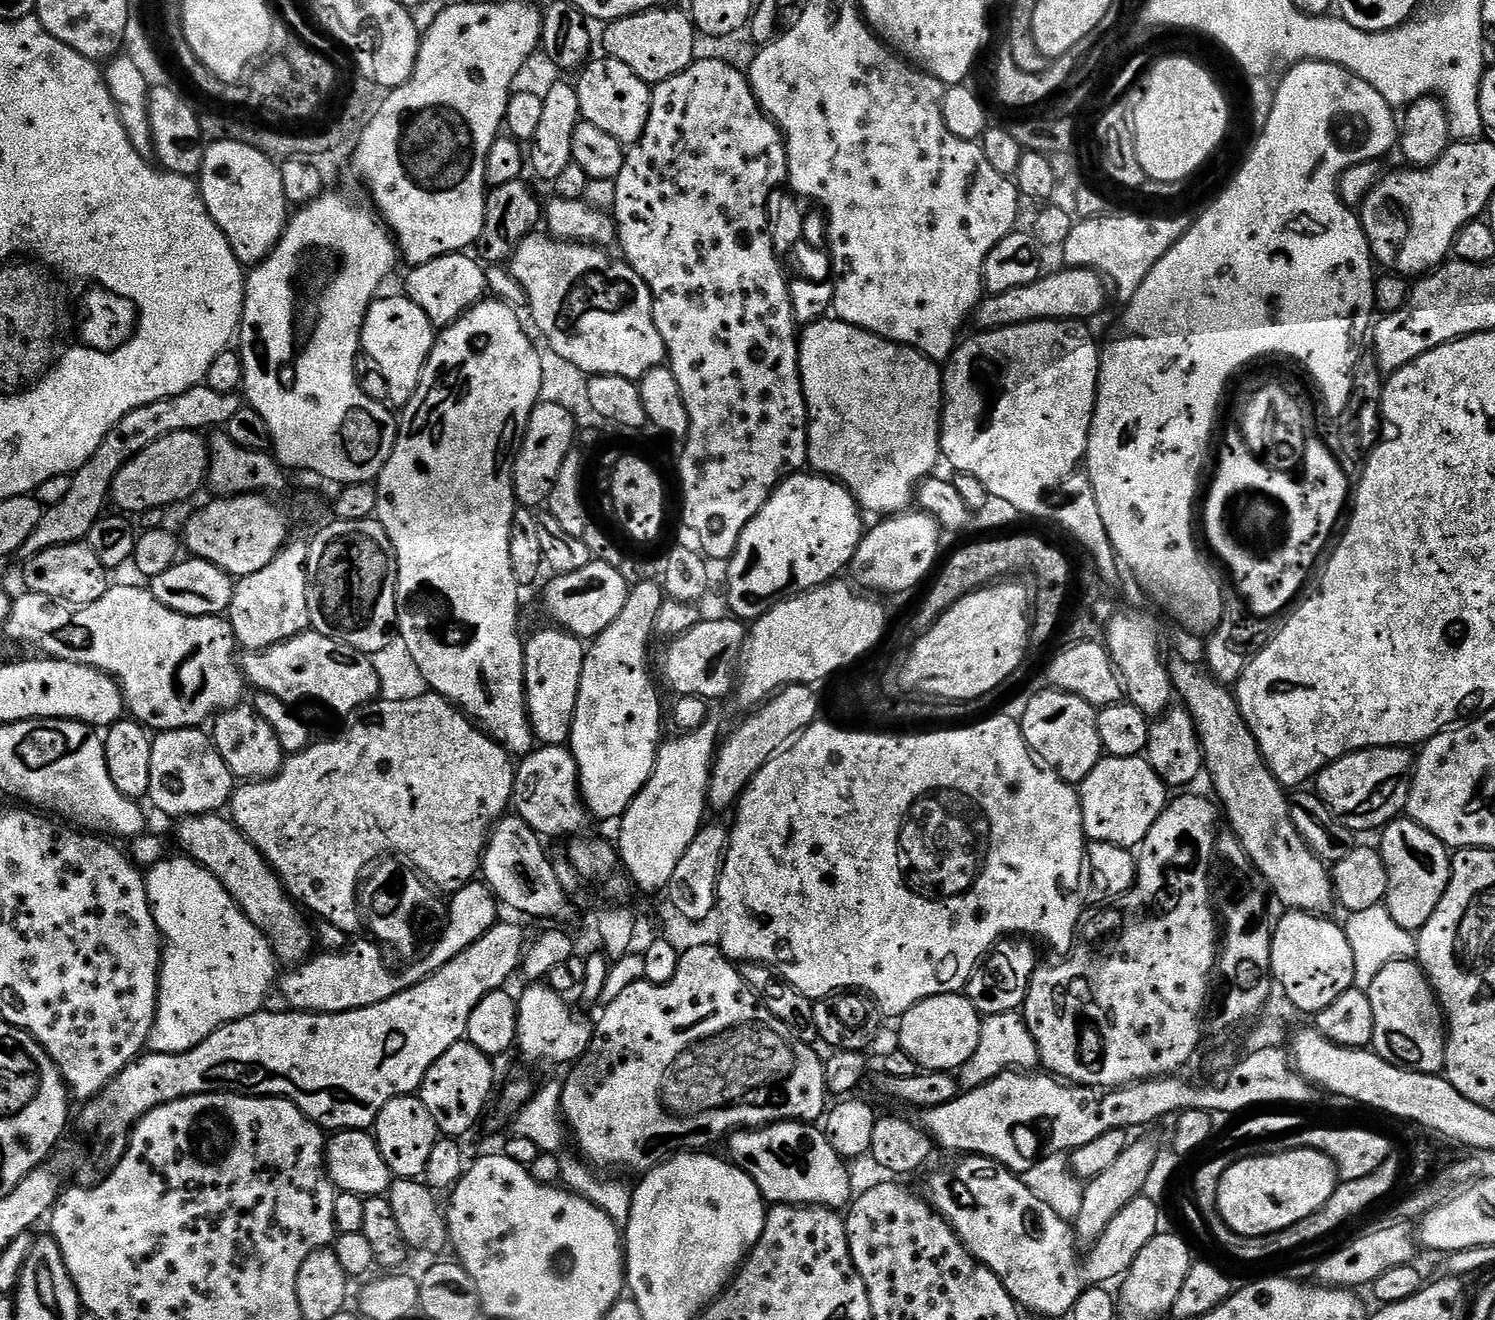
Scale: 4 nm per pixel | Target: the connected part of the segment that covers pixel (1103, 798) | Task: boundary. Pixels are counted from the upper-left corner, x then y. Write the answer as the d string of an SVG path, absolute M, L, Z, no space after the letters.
M1105 755L1094 770L1090 770L1078 791L1085 837L1089 841L1110 842L1129 850L1143 844L1146 834L1150 834L1150 826L1158 822L1170 799L1168 785L1154 774L1143 755L1130 758Z

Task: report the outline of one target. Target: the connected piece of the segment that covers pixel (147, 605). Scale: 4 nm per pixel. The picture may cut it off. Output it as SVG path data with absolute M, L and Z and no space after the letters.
M132 584L109 587L98 602L76 607L27 590L21 593L13 599L8 621L2 626L3 631L8 631L7 639L17 645L33 644L40 651L37 653L45 657L85 664L114 677L124 696L127 715L149 730L162 733L179 728L200 728L217 714L243 701L240 699L244 696L246 681L238 656L236 660L238 645L227 619L178 614L162 606L147 587L135 588Z

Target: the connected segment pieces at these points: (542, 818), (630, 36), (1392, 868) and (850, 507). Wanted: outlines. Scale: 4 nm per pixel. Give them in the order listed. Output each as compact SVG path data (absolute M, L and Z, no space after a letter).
M562 744L533 747L515 765L515 770L511 807L515 815L522 817L535 830L537 836L575 838L589 831L590 813L580 797L580 779L571 747Z
M671 6L651 8L648 12L613 20L605 28L608 29L604 32L603 55L630 66L630 70L650 86L666 82L666 78L674 78L674 74L682 74L698 56L698 33L691 15Z
M1407 818L1391 820L1384 825L1379 836L1378 851L1386 866L1388 879L1386 907L1390 910L1390 918L1394 918L1394 922L1398 922L1398 926L1407 932L1419 933L1420 928L1430 922L1430 914L1438 910L1442 894L1446 894L1452 873L1450 849L1438 838L1434 838L1430 830Z
M793 474L783 480L772 496L750 522L736 543L734 554L726 562L728 568L728 608L733 617L741 622L757 620L781 600L820 588L833 578L839 577L849 567L858 544L866 531L865 517L852 493L838 480L830 480L819 474Z

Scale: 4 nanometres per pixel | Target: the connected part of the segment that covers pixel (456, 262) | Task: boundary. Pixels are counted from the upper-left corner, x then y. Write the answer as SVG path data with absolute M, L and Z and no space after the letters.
M452 252L448 256L439 256L425 264L417 264L404 280L403 291L430 318L432 327L443 330L453 324L463 313L470 311L488 292L486 268L479 259L471 255Z

